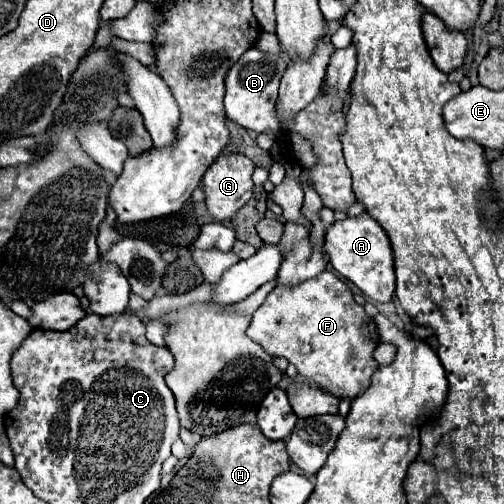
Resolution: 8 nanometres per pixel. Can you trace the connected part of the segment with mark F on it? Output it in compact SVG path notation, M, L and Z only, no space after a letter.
M327 270L295 288L275 286L253 314L247 336L261 344L267 354L287 358L297 366L299 374L311 378L315 384L337 398L355 398L365 392L365 388L371 384L373 372L379 368L379 364L373 360L373 350L379 344L379 334L373 318L369 318L363 306L353 300L351 290L333 272Z

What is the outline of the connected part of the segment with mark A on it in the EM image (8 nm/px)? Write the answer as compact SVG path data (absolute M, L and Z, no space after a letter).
M367 212L359 216L349 216L345 220L337 220L327 228L325 234L325 252L333 268L351 280L365 296L375 302L391 302L395 294L395 266L393 266L393 250L387 232L375 222Z

